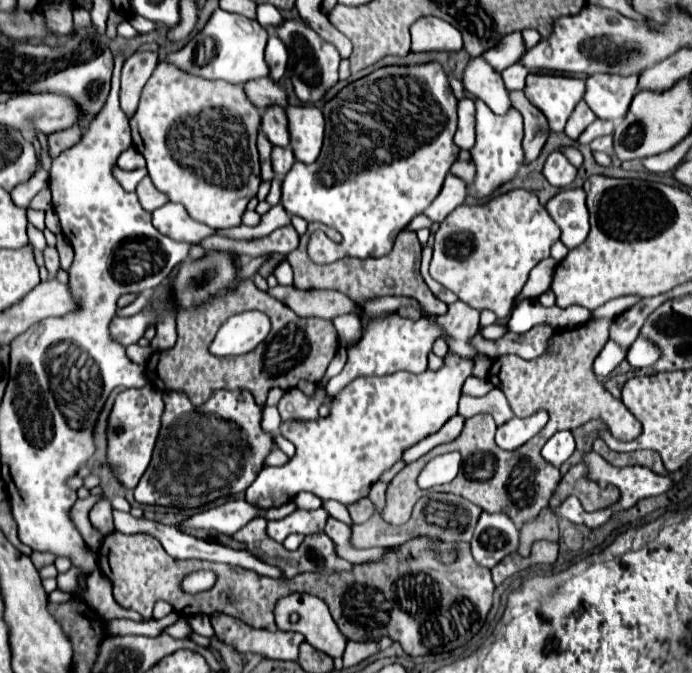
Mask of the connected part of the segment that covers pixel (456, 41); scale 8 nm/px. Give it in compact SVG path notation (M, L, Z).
M423 16L411 26L411 50L423 52L423 50L447 50L457 52L463 48L461 32L455 30L445 20L439 20L435 16Z

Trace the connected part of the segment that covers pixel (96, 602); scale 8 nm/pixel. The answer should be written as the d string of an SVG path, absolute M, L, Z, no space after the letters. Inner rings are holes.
M89 574L87 578L87 592L85 592L85 600L87 604L99 614L103 620L113 619L130 619L142 622L143 618L139 613L121 608L112 592L112 584L107 580L107 576L103 574Z

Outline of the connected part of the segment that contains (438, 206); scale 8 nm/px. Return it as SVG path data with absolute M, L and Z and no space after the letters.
M449 172L447 178L445 178L441 194L429 204L425 214L433 222L441 222L449 212L453 212L459 204L465 202L465 196L467 196L467 184L459 176Z

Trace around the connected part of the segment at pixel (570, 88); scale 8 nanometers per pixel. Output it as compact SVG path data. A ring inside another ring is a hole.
M529 74L525 96L539 108L553 132L563 132L567 118L585 94L585 82L581 78L559 74Z

